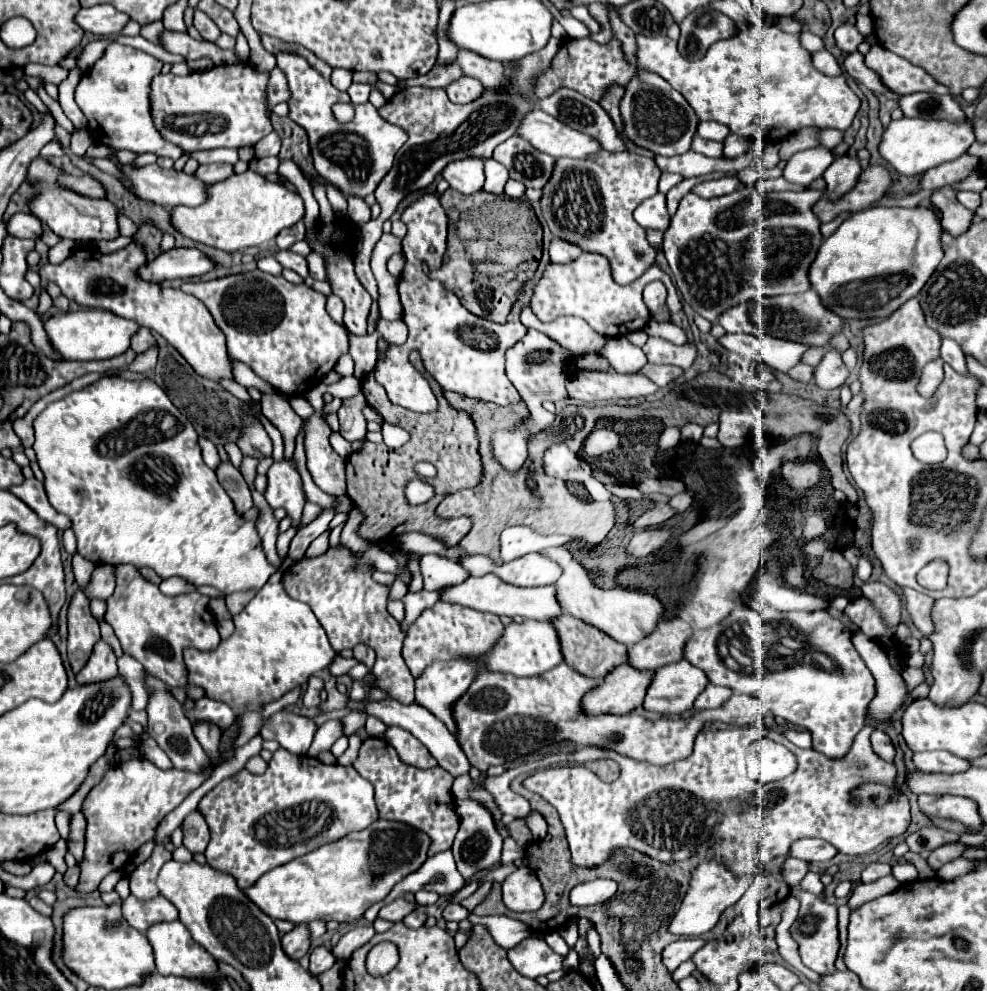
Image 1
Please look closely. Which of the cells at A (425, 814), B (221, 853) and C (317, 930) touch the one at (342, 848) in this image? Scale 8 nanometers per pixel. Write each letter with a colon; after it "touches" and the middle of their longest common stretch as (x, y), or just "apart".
A: touches (412, 827)
B: touches (308, 852)
C: touches (316, 920)

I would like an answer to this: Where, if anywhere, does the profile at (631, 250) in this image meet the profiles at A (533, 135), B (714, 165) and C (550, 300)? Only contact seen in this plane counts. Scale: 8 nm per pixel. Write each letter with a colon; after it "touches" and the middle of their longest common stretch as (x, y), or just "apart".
A: touches (579, 158)
B: touches (658, 166)
C: touches (610, 268)

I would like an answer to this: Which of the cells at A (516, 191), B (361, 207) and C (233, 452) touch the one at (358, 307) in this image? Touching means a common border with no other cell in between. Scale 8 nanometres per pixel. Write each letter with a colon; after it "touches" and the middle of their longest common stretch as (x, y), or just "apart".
A: apart
B: touches (352, 222)
C: apart

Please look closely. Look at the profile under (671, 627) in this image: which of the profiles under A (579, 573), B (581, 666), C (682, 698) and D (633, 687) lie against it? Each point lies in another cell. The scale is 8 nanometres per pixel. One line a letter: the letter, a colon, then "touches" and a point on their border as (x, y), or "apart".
A: touches (644, 636)
B: touches (626, 654)
C: touches (667, 663)
D: touches (638, 669)

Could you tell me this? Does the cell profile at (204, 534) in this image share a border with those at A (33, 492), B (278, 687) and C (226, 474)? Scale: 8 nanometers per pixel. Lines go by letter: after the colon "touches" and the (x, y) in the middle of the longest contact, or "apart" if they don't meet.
A: touches (54, 507)
B: touches (268, 579)
C: touches (227, 493)

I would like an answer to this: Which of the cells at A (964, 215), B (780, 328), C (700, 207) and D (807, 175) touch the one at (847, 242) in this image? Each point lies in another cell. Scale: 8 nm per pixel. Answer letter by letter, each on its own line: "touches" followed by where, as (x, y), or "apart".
A: touches (939, 216)
B: touches (826, 306)
C: touches (812, 263)
D: apart

